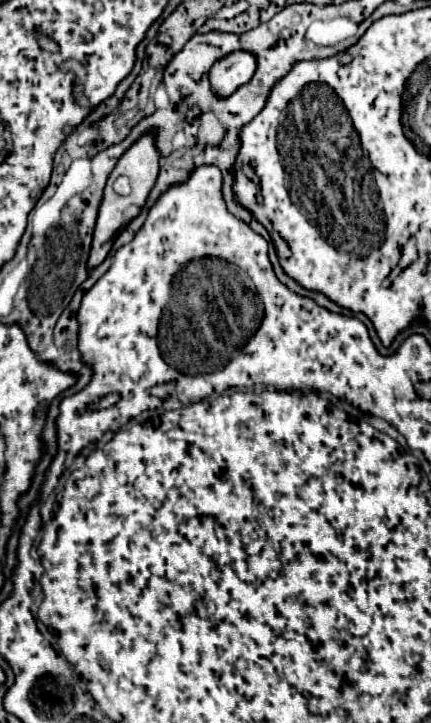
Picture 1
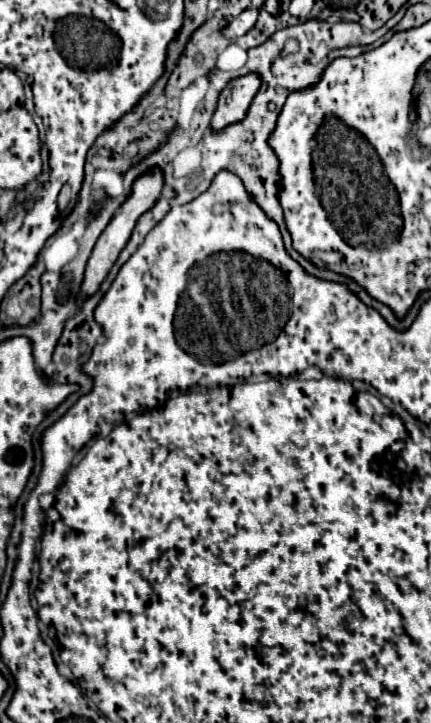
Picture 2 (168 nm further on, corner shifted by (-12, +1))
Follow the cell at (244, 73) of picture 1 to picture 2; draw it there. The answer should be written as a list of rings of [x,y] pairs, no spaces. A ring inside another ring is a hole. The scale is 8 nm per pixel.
[[[256,72],[230,80],[220,94],[218,108],[212,118],[212,128],[220,130],[232,122],[240,122],[240,118],[244,118],[244,114],[248,112],[248,106],[256,96],[260,84],[262,80]]]

